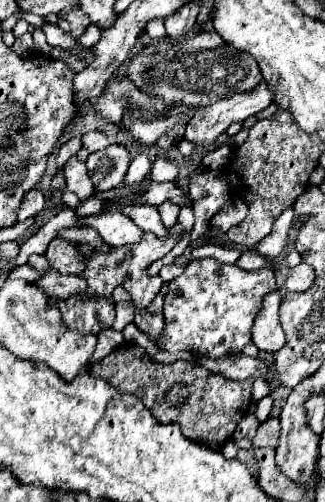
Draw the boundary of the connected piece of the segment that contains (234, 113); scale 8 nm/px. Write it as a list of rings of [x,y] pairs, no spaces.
[[[264,81],[258,83],[254,91],[244,91],[232,95],[230,99],[220,99],[210,107],[198,107],[186,125],[184,139],[198,145],[210,145],[228,129],[232,121],[244,121],[246,117],[260,113],[272,101],[274,91],[270,91],[270,85]]]

